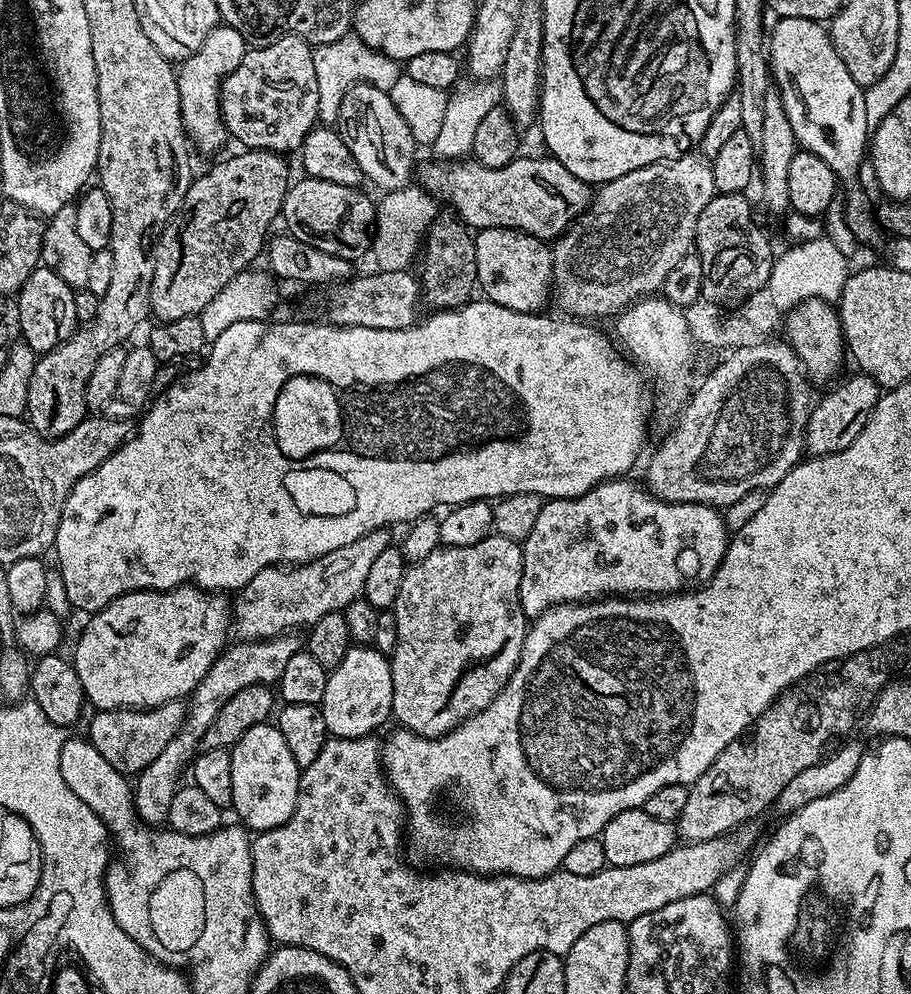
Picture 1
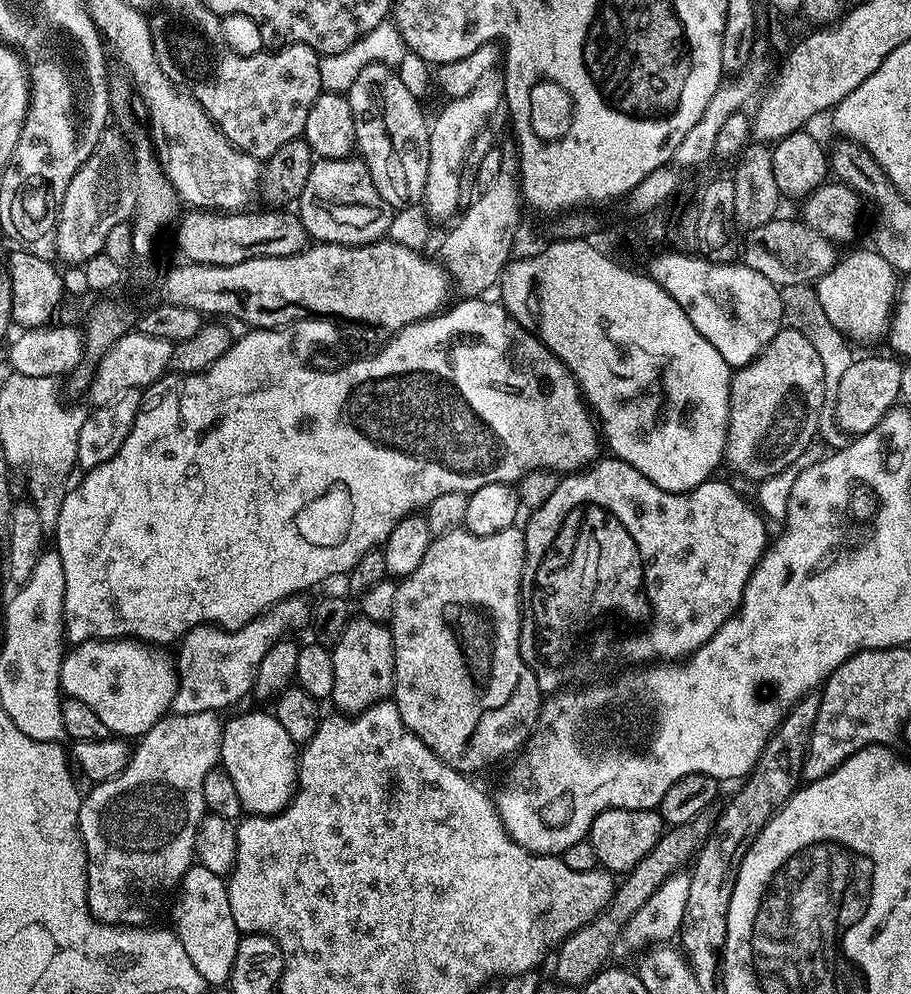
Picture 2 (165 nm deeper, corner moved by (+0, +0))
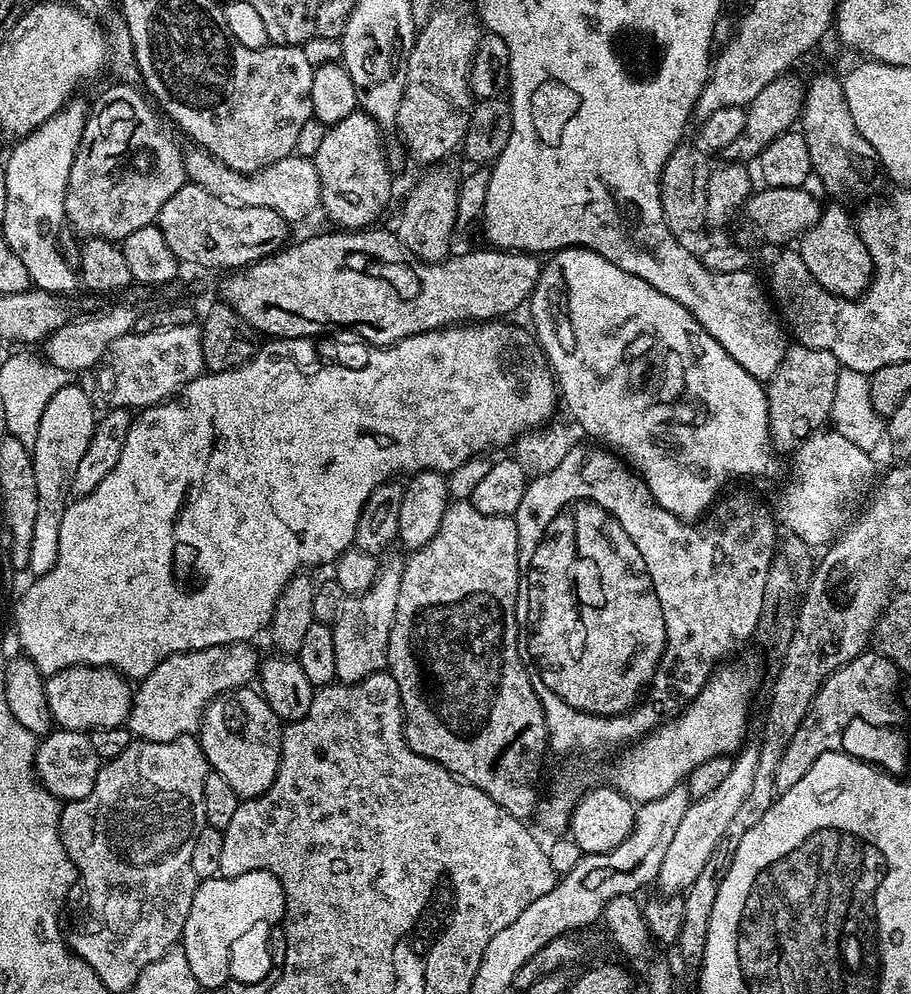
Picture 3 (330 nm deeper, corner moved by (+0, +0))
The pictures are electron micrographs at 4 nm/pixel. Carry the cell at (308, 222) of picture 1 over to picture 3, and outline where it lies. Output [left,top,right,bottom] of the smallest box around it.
[314,110,392,230]

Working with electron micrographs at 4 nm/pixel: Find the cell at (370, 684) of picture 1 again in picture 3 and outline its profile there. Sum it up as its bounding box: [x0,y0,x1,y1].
[331,555,404,684]

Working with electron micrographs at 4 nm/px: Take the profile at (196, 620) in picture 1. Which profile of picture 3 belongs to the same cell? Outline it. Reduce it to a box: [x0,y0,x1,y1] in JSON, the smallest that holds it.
[44,666,134,733]

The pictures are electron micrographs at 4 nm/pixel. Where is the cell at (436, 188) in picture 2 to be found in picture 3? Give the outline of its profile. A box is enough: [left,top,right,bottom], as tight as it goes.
[394,166,460,263]

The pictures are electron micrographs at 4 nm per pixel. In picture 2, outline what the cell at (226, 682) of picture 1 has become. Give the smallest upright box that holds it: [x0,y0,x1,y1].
[80,712,224,926]

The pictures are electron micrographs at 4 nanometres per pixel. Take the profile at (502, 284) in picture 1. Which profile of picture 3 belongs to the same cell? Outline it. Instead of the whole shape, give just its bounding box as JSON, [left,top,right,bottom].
[530,248,773,522]

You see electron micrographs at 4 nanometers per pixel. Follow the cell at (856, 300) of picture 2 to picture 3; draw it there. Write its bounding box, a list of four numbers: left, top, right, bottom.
[798,202,872,300]

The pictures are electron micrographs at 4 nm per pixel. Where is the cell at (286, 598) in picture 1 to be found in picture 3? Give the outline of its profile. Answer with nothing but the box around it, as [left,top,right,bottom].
[126,642,258,742]

